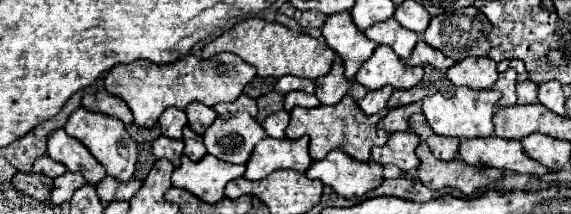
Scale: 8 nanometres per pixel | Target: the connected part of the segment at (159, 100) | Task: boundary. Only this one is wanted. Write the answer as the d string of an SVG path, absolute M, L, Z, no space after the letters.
M189 54L189 58L181 58L165 66L153 64L149 60L135 60L131 64L113 66L105 74L105 88L107 92L121 96L129 104L139 126L151 128L169 106L183 110L191 102L203 102L207 106L233 102L253 80L253 76L255 66L243 62L237 54L217 54L211 60L199 60Z

